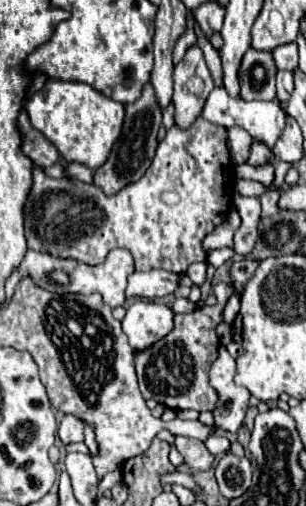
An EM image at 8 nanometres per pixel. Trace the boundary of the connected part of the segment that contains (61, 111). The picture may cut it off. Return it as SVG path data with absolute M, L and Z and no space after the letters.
M46 81L40 91L32 95L26 103L26 111L34 129L38 129L60 153L60 157L68 163L76 161L90 169L98 169L108 159L112 145L116 143L122 121L124 121L124 105L108 99L94 87L86 83L70 83L70 81Z

